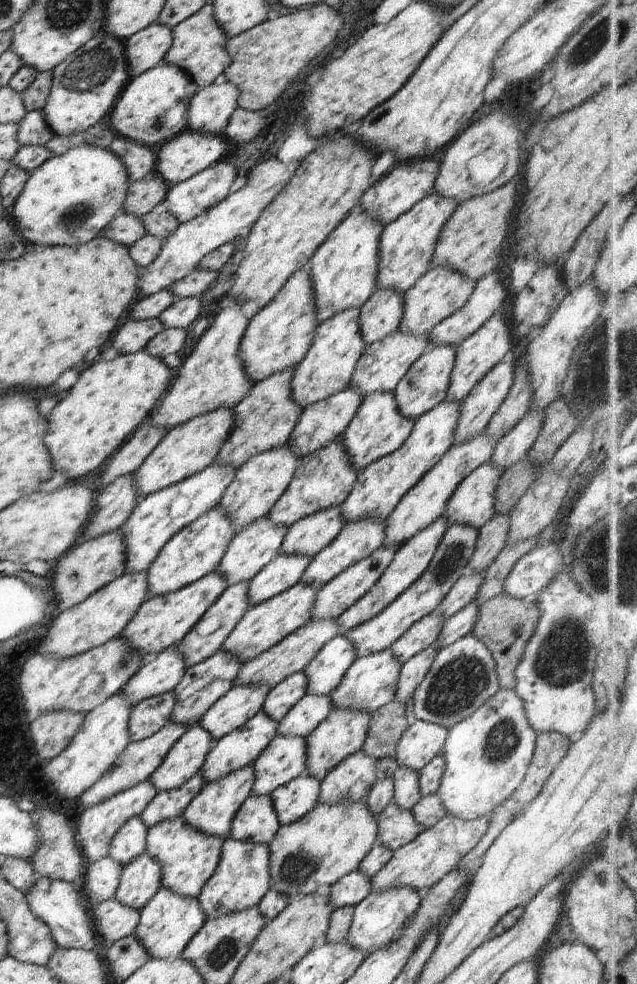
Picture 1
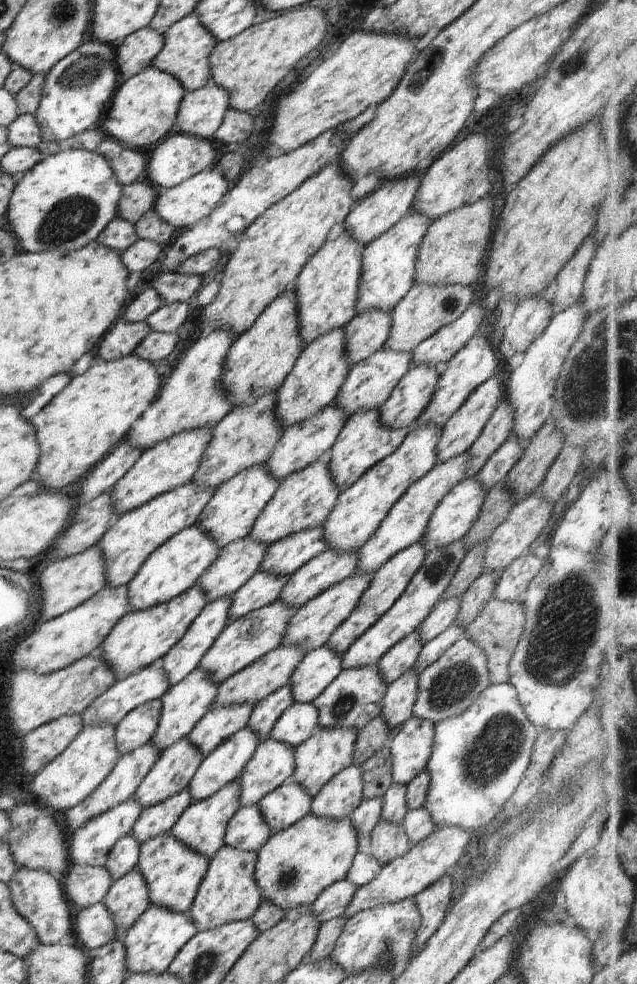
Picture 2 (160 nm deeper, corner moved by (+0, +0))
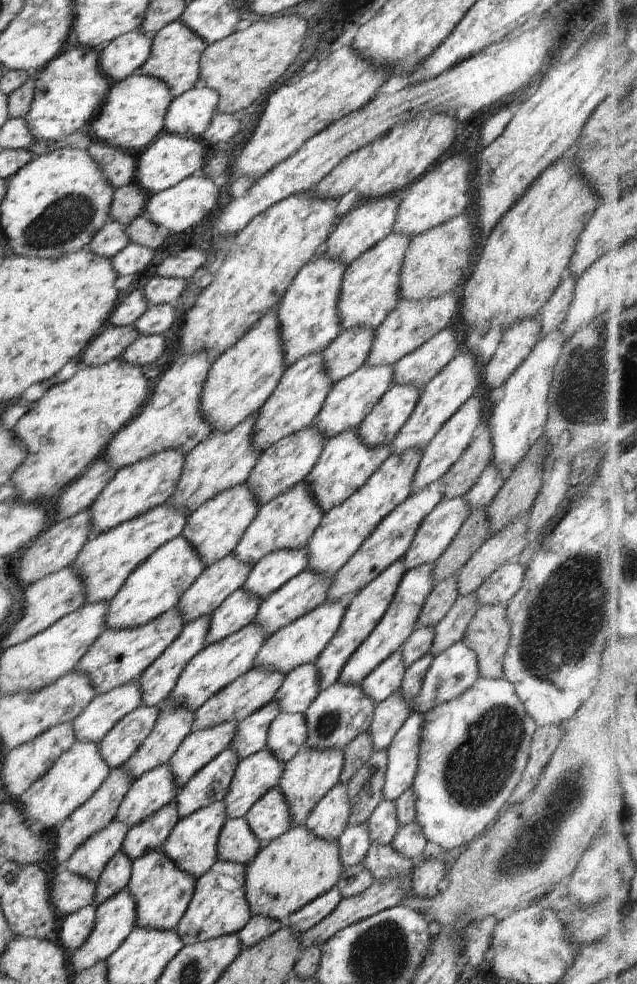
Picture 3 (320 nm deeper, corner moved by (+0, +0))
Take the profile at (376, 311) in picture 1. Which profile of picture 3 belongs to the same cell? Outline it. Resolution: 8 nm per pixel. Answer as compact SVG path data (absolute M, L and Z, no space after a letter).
M355 327L340 331L323 353L323 367L332 384L350 376L367 362L375 331Z

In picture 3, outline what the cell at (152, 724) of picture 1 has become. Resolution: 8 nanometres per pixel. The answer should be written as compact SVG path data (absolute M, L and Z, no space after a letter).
M157 706L138 707L121 718L97 744L100 756L111 769L120 768L138 750L156 724Z

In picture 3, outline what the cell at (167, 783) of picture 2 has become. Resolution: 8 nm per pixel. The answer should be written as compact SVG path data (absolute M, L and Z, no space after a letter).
M169 762L157 766L132 782L115 820L132 828L174 800L179 790Z

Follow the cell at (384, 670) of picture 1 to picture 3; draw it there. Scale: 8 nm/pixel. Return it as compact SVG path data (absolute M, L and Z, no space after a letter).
M336 681L332 686L318 693L314 702L303 712L307 726L304 745L315 751L343 749L357 736L367 732L373 719L375 706L359 685L346 685Z

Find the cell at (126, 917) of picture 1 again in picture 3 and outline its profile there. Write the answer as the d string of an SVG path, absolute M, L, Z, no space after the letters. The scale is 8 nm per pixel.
M92 905L85 906L72 914L60 918L58 938L67 953L75 951L84 944L92 932L95 923L96 909Z

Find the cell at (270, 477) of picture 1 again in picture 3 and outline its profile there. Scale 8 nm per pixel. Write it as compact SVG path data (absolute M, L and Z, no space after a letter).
M246 483L232 487L230 490L217 494L188 516L180 535L190 543L190 546L193 546L203 566L209 568L216 561L234 552L242 535L258 514L259 508L259 502Z

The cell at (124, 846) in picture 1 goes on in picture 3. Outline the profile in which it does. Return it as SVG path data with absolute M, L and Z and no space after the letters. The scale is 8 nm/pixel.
M118 851L104 867L99 879L95 882L94 898L90 905L100 906L111 896L127 888L131 877L133 862L121 851Z

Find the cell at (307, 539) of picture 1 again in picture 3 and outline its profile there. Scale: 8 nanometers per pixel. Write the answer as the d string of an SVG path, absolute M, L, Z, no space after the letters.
M306 550L274 551L262 557L262 560L251 568L241 589L264 600L304 571L306 563Z

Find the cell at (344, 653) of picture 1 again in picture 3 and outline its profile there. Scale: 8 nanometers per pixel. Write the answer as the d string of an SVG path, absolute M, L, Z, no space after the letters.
M315 662L291 670L274 694L282 713L303 714L319 692L319 674Z

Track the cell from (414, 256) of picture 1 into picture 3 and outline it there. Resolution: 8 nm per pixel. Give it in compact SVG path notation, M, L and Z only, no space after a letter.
M392 232L345 268L345 277L337 304L342 331L355 327L375 331L400 301L399 276L411 238L408 235Z

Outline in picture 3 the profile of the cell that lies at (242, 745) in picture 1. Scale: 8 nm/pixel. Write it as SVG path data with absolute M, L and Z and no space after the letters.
M230 749L206 763L175 796L180 819L194 814L210 803L222 801L240 758Z

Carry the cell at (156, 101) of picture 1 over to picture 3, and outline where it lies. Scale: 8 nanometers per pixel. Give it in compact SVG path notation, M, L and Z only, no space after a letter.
M134 72L120 82L113 82L105 100L106 104L96 112L85 131L93 139L138 154L164 132L164 117L173 96L163 80Z

